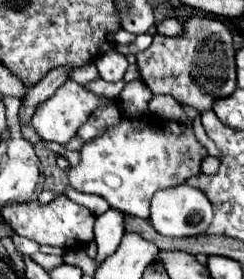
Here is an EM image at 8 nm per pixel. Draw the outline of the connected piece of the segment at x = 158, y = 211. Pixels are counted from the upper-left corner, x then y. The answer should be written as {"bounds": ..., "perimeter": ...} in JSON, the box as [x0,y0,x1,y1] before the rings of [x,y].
{"bounds":[151,184,213,238],"perimeter":[[[179,184],[173,188],[165,188],[159,190],[153,196],[151,202],[151,226],[161,234],[161,236],[169,236],[169,238],[187,238],[187,236],[201,236],[207,232],[211,220],[213,220],[213,206],[207,200],[207,196],[189,186],[189,184]]]}

